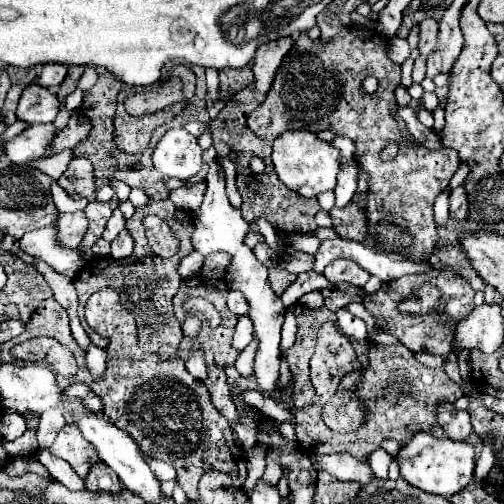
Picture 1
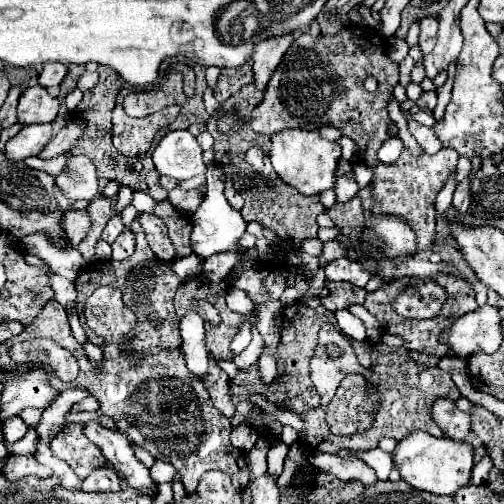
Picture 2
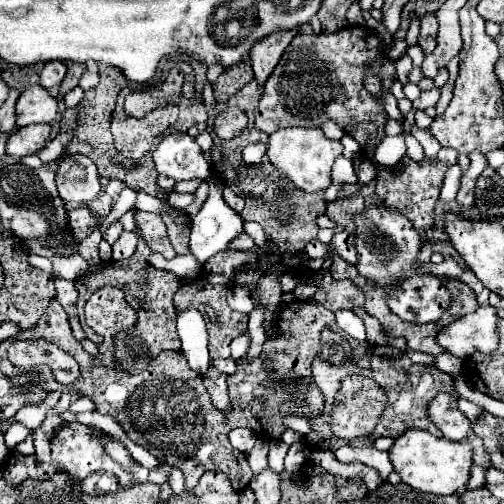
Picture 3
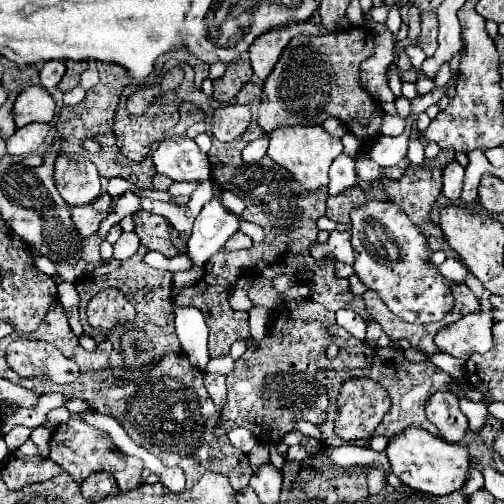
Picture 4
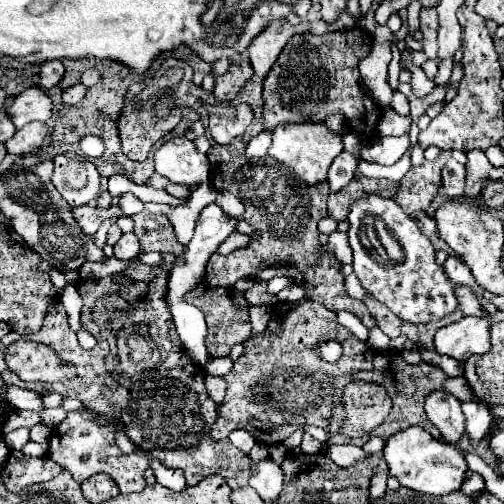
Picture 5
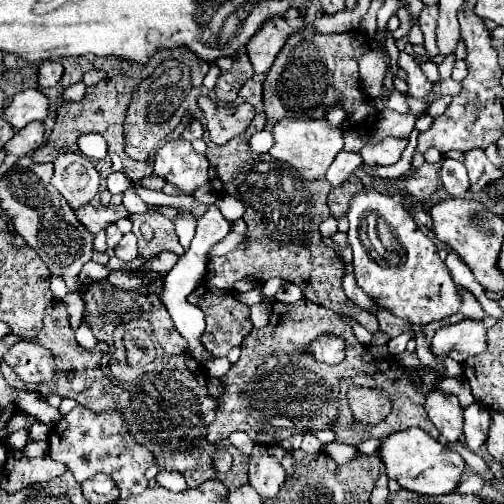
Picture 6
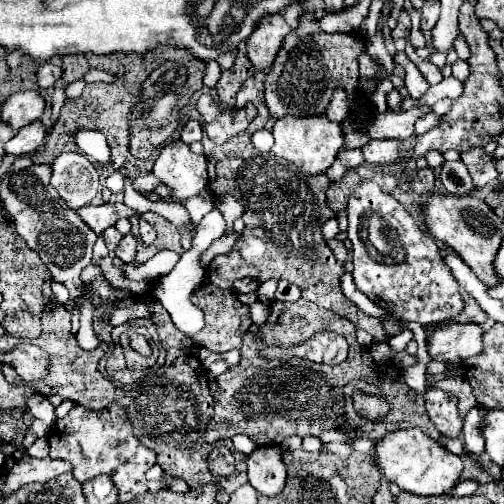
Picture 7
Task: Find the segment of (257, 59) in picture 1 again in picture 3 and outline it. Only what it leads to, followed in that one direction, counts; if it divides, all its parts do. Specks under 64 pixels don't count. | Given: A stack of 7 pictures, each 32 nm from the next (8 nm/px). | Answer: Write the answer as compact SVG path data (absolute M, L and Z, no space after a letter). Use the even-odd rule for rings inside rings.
M300 28L294 30L280 30L280 32L272 32L268 36L264 36L262 40L258 40L252 50L250 50L250 60L252 60L252 70L254 76L258 80L258 84L264 84L266 78L272 74L272 70L276 68L280 56L284 54L286 46L290 44L290 40L300 33Z

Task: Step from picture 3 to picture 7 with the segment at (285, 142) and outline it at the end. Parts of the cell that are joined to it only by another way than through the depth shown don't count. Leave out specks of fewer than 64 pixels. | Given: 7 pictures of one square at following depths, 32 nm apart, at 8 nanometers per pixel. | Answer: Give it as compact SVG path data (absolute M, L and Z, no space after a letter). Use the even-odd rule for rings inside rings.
M326 114L306 116L306 118L282 116L280 120L274 122L272 134L274 134L272 154L292 162L298 170L302 170L306 174L326 172L332 166L332 162L336 160L336 154L344 148L344 128L342 128L342 124L330 122L326 118Z

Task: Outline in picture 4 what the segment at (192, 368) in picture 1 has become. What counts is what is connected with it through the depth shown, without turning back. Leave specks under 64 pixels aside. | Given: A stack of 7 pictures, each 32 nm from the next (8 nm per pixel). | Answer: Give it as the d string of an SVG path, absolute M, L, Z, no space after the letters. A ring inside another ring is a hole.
M172 302L176 334L182 342L182 350L188 356L190 364L198 370L206 370L210 360L208 356L208 326L202 324L202 312L194 306L180 306Z

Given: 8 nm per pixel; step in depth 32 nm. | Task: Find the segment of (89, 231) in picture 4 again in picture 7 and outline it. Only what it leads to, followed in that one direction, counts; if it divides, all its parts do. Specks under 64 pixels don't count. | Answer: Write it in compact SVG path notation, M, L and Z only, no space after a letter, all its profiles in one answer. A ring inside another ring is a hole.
M100 204L100 206L84 206L78 210L78 216L96 232L102 234L108 226L114 226L116 220L128 218L134 212L126 204Z

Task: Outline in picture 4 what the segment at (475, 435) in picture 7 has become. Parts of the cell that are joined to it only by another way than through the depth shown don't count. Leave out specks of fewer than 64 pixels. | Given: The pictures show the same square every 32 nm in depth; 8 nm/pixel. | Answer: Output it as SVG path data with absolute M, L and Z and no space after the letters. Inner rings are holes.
M460 400L460 408L462 408L464 416L468 418L468 422L472 424L472 432L478 434L486 426L486 422L488 422L486 404L472 402L472 400Z

